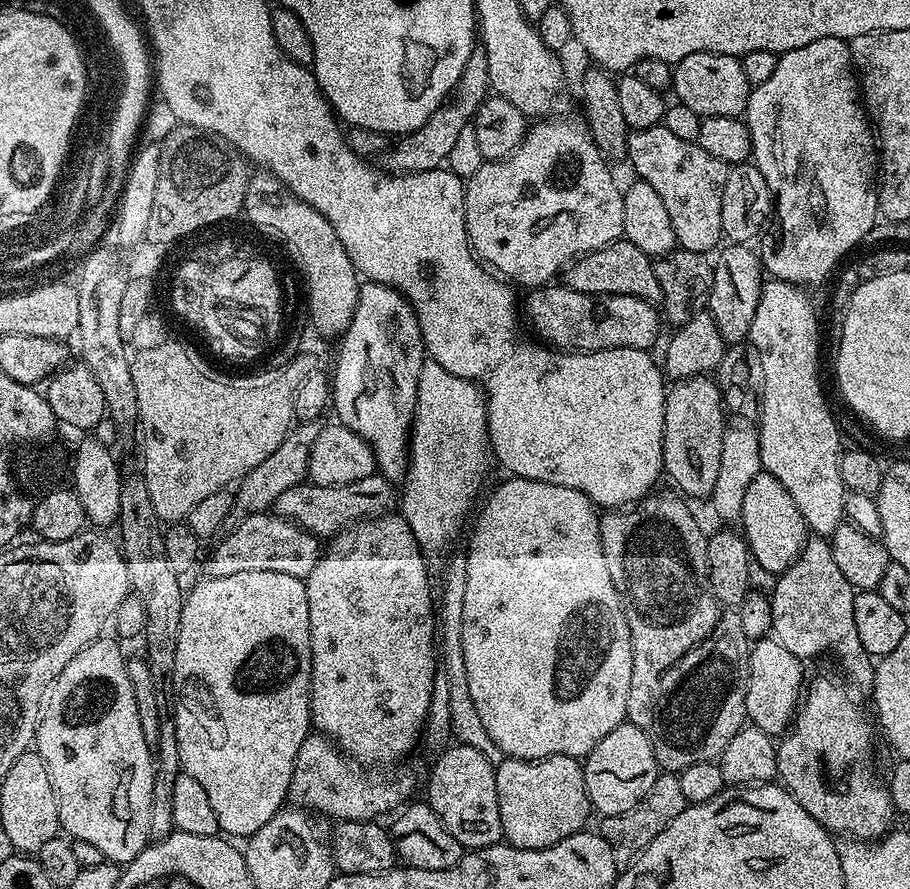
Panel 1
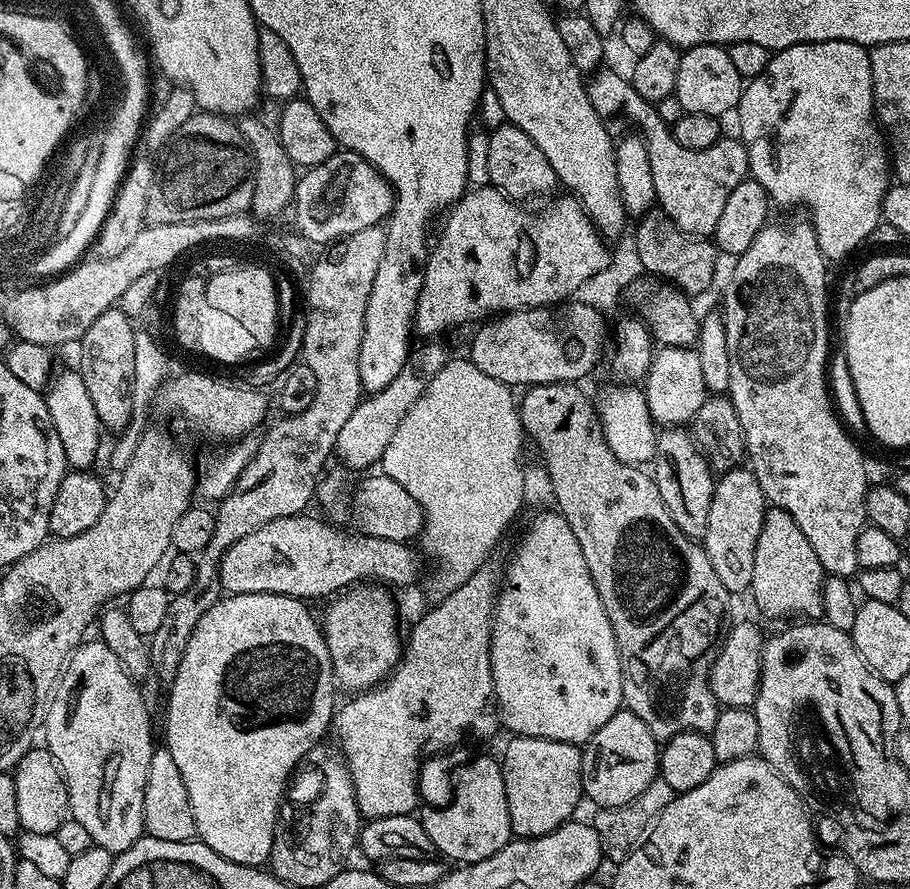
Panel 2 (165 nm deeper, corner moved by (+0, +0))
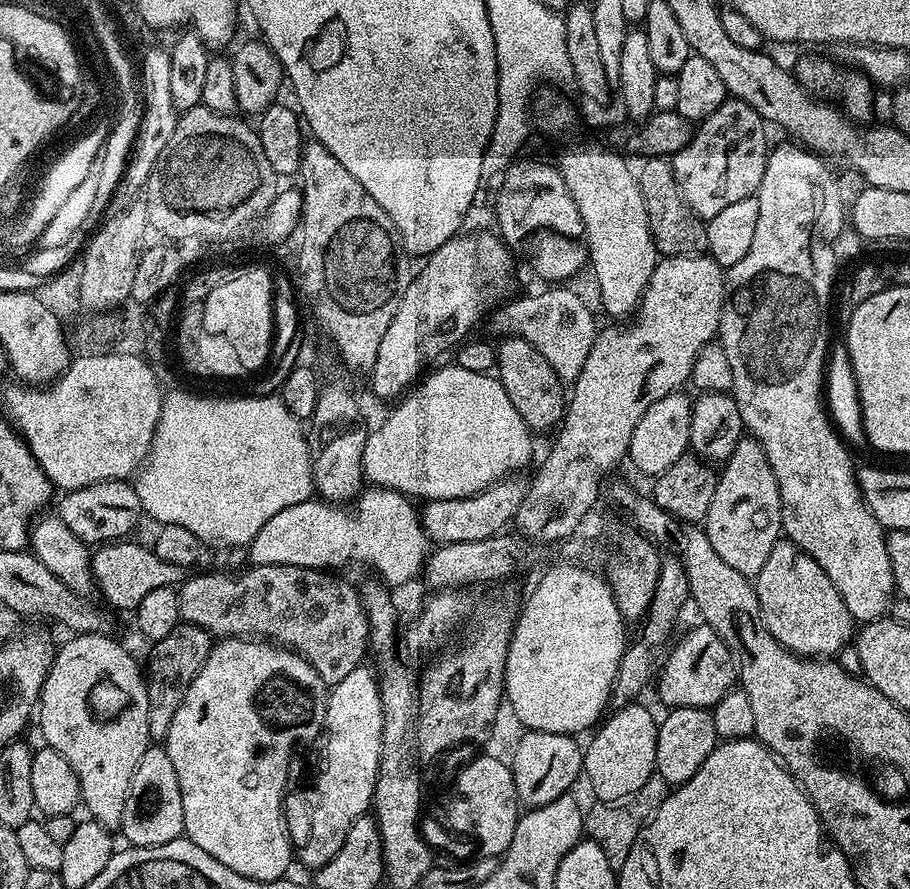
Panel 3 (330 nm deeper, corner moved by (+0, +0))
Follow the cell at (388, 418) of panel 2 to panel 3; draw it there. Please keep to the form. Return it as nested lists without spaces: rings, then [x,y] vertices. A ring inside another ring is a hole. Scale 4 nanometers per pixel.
[[[548,286],[545,292],[537,296],[520,296],[517,300],[509,299],[494,308],[487,317],[484,327],[488,333],[503,338],[505,336],[521,336],[558,374],[562,382],[571,382],[578,378],[586,354],[590,354],[590,346],[598,331],[598,323],[592,317],[588,304],[568,286]]]

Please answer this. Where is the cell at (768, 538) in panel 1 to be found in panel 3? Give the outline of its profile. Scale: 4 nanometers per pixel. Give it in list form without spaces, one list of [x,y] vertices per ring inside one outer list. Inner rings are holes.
[[[787,538],[777,540],[774,550],[770,550],[770,558],[766,558],[762,570],[754,578],[756,597],[766,622],[766,630],[777,640],[783,648],[789,648],[798,656],[809,658],[832,658],[844,647],[849,647],[854,636],[854,621],[850,610],[846,610],[846,602],[842,602],[842,594],[834,590],[834,582],[826,578],[826,570],[810,558],[799,546]]]

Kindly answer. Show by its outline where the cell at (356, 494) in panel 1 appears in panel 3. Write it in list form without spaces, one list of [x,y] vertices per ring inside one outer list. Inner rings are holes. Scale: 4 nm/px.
[[[509,474],[496,484],[491,484],[489,488],[483,488],[478,494],[467,496],[461,500],[451,500],[442,498],[441,500],[427,501],[419,509],[420,521],[424,527],[424,533],[427,534],[429,541],[433,545],[453,544],[454,542],[474,542],[482,538],[499,536],[505,531],[507,524],[511,525],[518,514],[518,506],[522,506],[522,498],[526,498],[528,493],[529,481],[523,480],[523,475]]]

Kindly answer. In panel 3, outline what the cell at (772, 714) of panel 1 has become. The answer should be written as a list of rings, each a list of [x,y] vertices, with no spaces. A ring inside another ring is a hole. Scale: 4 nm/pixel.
[[[703,622],[697,623],[697,628],[692,628],[680,641],[675,641],[676,649],[665,655],[662,660],[662,667],[658,672],[658,679],[655,681],[656,692],[660,700],[668,704],[669,709],[673,708],[707,708],[711,710],[719,700],[732,689],[738,680],[738,664],[734,659],[734,653],[727,640],[722,639],[713,628]]]

